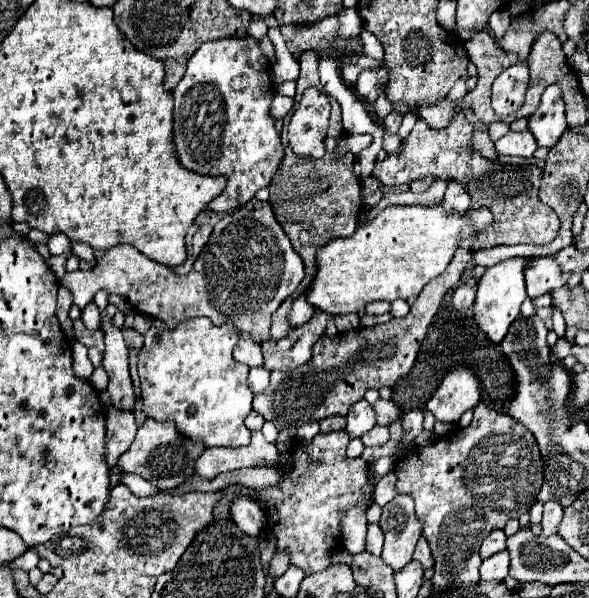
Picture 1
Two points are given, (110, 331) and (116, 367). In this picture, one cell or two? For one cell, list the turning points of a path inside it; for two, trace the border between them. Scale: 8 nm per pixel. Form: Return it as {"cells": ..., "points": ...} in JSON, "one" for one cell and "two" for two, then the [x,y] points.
{"cells":"one","points":[[113,349]]}

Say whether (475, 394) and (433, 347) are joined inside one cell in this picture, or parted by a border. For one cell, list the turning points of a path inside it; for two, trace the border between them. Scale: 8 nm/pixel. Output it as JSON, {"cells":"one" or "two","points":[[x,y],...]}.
{"cells":"two","points":[[425,409],[429,398],[431,398],[432,393],[435,393],[445,374],[451,368],[459,366],[471,367],[475,374],[478,375],[483,400]]}

